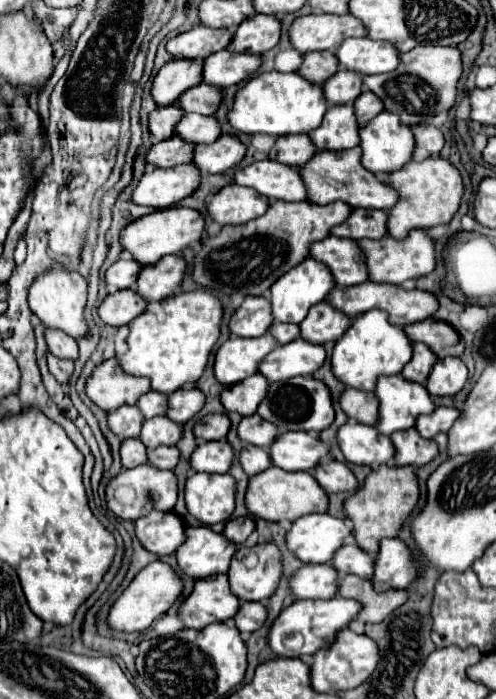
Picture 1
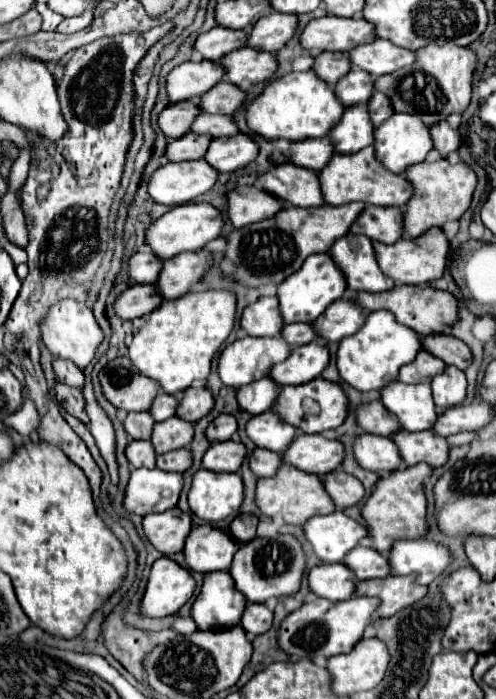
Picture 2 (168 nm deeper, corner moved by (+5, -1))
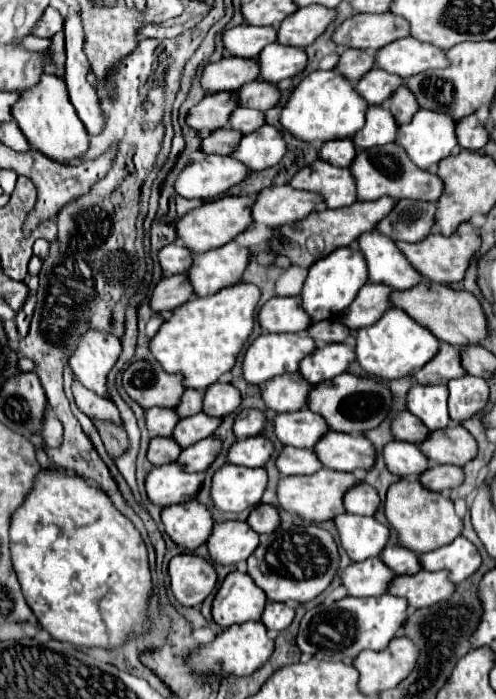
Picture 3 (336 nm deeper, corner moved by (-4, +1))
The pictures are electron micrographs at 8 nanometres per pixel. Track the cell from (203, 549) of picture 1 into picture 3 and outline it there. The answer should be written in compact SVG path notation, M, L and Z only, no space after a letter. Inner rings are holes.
M225 521L213 527L207 541L213 563L233 565L245 561L259 545L259 535L243 521Z

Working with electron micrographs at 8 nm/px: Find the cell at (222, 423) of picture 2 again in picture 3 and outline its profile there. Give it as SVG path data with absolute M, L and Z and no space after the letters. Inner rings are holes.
M243 409L239 413L239 417L235 419L233 431L235 431L237 439L247 439L247 437L253 437L253 435L259 435L265 429L265 423L267 423L267 417L265 417L263 411Z

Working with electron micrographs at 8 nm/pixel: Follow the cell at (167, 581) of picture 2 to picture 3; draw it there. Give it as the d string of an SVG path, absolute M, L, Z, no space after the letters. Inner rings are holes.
M181 553L171 559L169 577L175 599L187 607L203 603L217 585L215 565L209 559L189 553Z

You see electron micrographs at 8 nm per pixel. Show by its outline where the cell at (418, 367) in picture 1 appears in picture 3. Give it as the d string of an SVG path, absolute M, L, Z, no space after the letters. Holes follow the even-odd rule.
M443 343L441 351L423 369L413 373L415 381L421 385L447 385L451 379L463 375L465 369L461 365L461 351L449 343Z

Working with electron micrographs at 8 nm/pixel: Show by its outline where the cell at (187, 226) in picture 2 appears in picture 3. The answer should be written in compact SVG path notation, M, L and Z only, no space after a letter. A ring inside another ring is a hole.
M239 195L239 197L221 197L221 199L215 199L215 201L207 201L205 205L193 209L191 213L187 213L185 217L179 219L177 223L177 235L179 239L189 247L193 249L193 253L205 253L209 249L217 249L229 241L233 241L239 233L243 233L251 223L253 223L253 217L251 217L251 207L255 203L255 195L249 197L249 195Z

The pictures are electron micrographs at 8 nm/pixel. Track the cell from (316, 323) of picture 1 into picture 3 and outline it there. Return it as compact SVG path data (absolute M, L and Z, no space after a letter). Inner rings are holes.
M373 283L363 285L355 301L341 315L341 321L353 331L377 323L381 315L393 307L391 293L393 291L389 289L389 285L373 285Z

